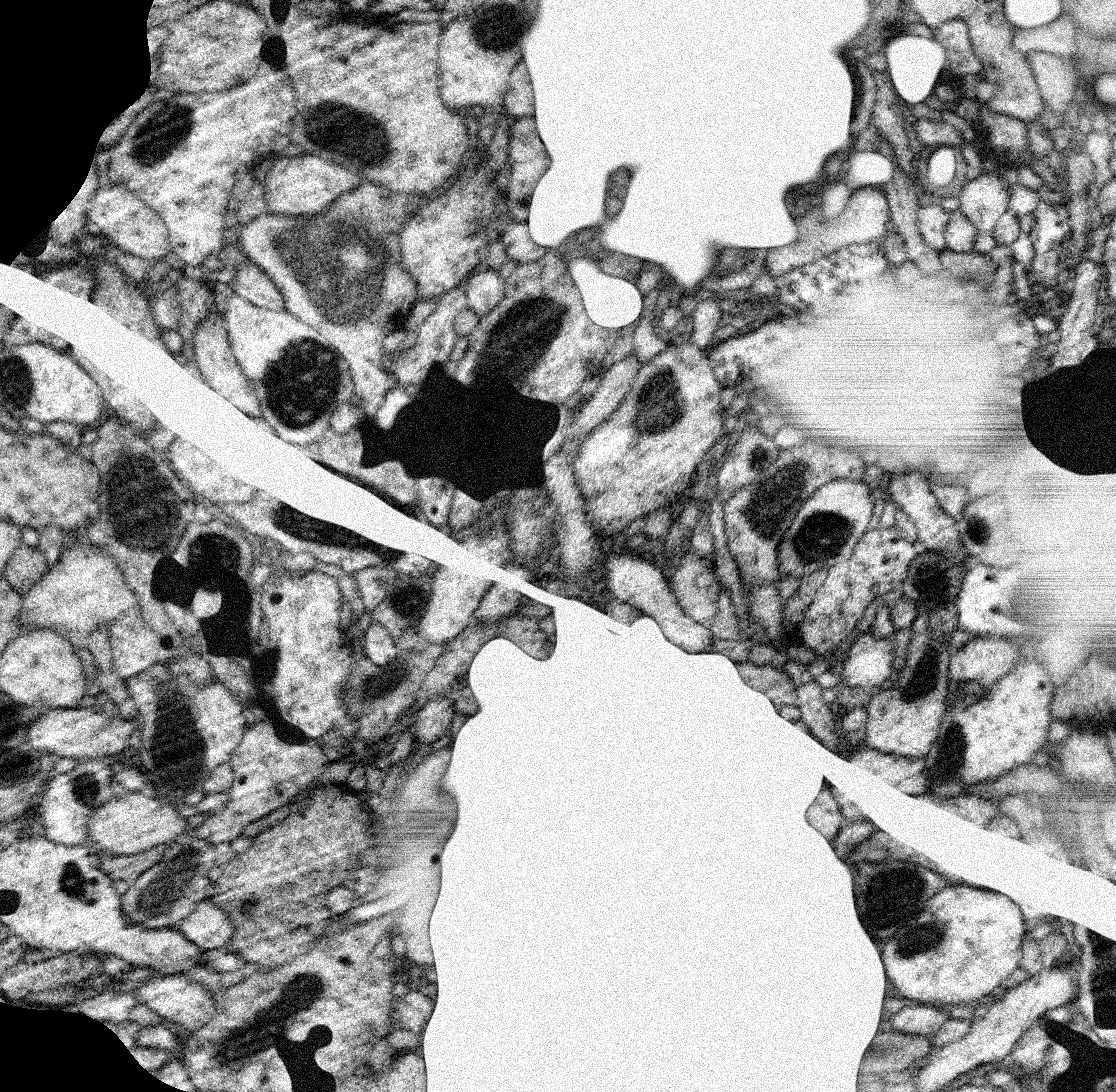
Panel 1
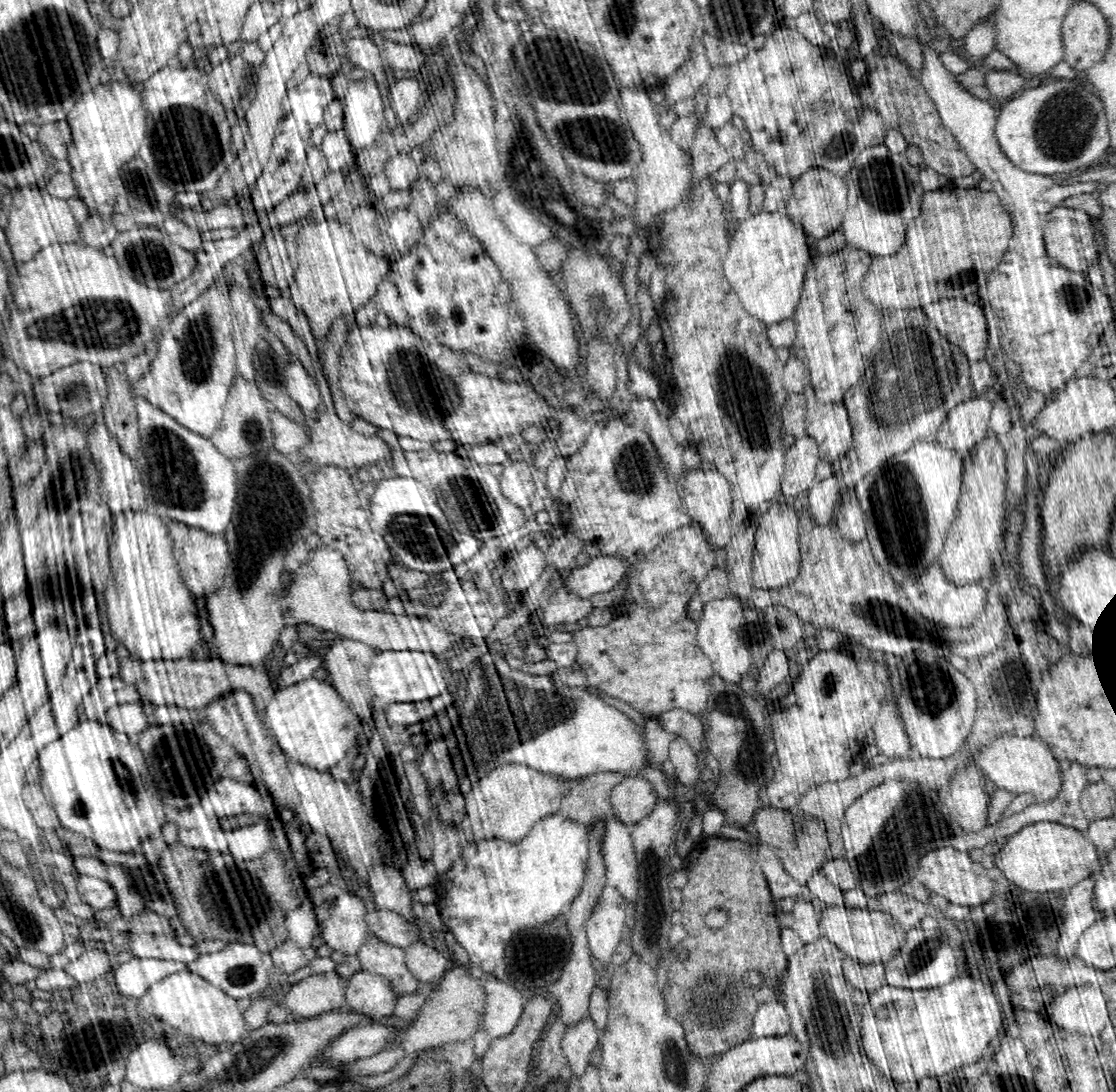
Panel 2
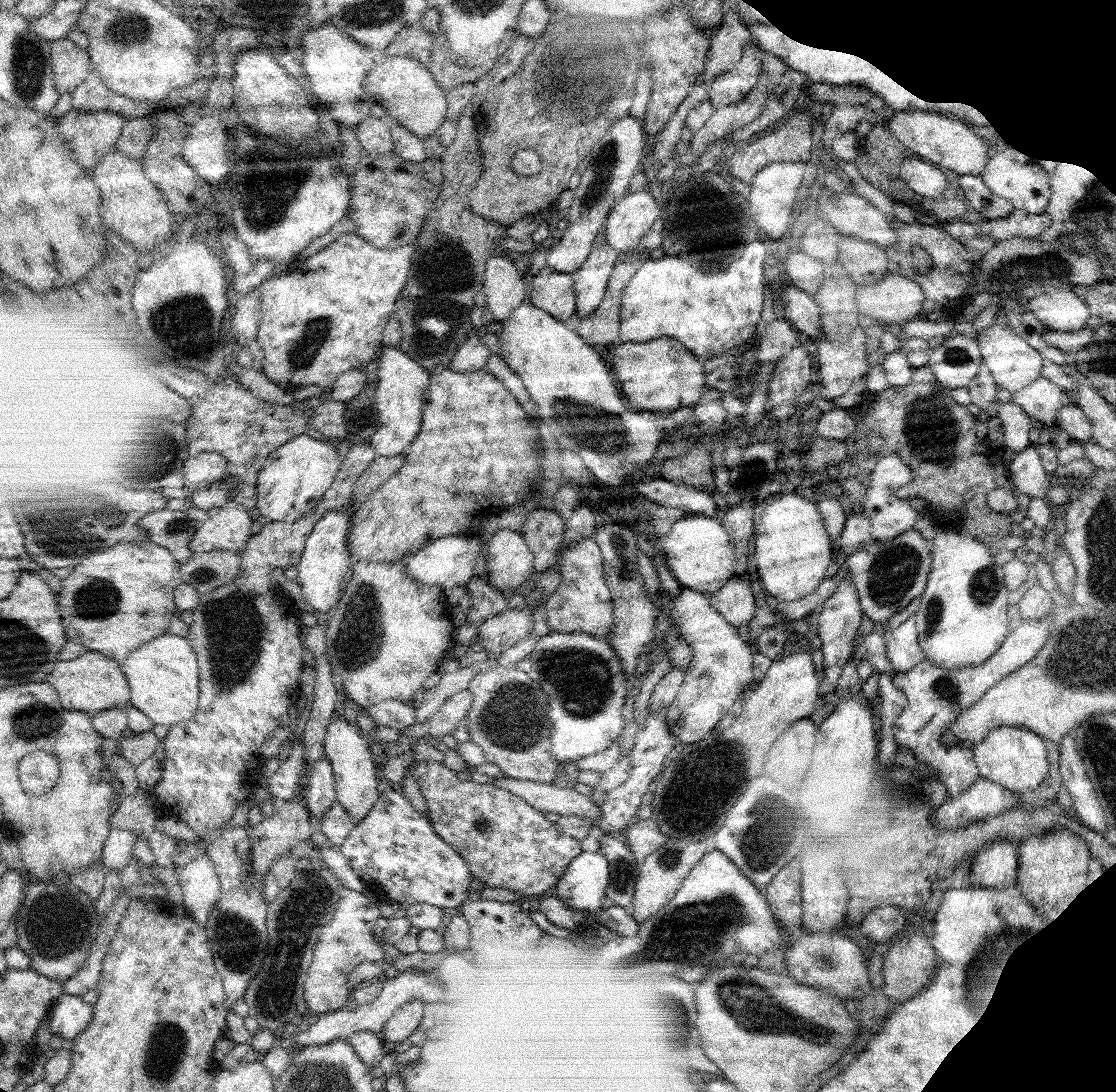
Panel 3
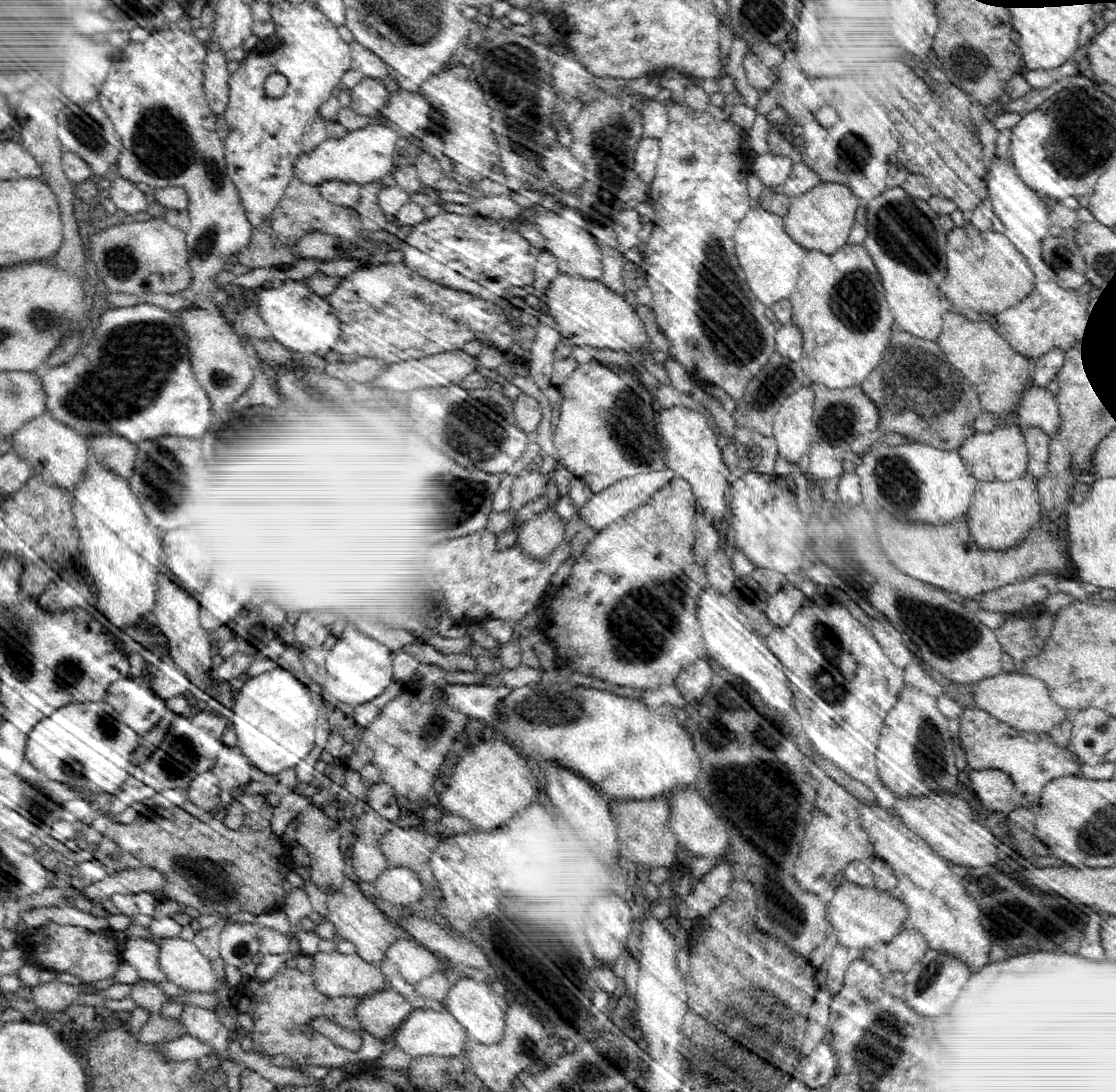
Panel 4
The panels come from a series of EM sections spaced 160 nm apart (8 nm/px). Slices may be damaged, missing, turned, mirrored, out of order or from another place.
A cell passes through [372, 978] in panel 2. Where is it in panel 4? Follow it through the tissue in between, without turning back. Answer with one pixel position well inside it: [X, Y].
[379, 1014]

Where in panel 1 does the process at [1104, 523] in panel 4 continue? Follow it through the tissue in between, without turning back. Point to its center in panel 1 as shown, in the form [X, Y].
[44, 385]

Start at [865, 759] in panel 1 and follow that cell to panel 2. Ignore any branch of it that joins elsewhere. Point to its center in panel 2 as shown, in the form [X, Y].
[197, 685]

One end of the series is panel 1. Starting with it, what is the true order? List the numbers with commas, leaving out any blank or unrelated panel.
1, 2, 3, 4

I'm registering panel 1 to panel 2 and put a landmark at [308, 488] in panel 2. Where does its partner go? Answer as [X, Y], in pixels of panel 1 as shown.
[916, 537]

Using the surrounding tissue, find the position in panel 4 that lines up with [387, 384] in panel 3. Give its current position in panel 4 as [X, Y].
[742, 639]

